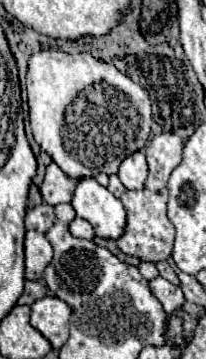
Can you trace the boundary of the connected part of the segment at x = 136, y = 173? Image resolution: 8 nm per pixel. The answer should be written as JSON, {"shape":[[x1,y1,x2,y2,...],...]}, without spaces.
{"shape":[[136,151,130,157,126,157,120,165,118,177,126,189,142,189,148,177,148,165,146,165,144,151]]}

